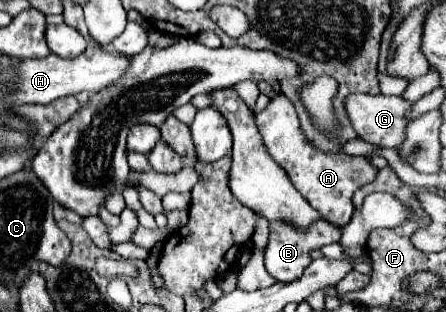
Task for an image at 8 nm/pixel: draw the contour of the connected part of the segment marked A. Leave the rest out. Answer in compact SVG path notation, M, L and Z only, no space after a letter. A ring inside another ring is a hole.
M283 93L273 97L271 103L261 113L255 115L255 123L263 137L267 153L287 173L293 187L303 195L303 199L307 199L307 203L333 225L339 225L339 227L347 225L347 221L351 219L355 211L351 203L353 193L361 185L371 183L377 175L377 169L369 165L369 159L351 157L351 155L345 155L343 151L321 151L315 145L311 145L301 133L299 117L293 103Z

